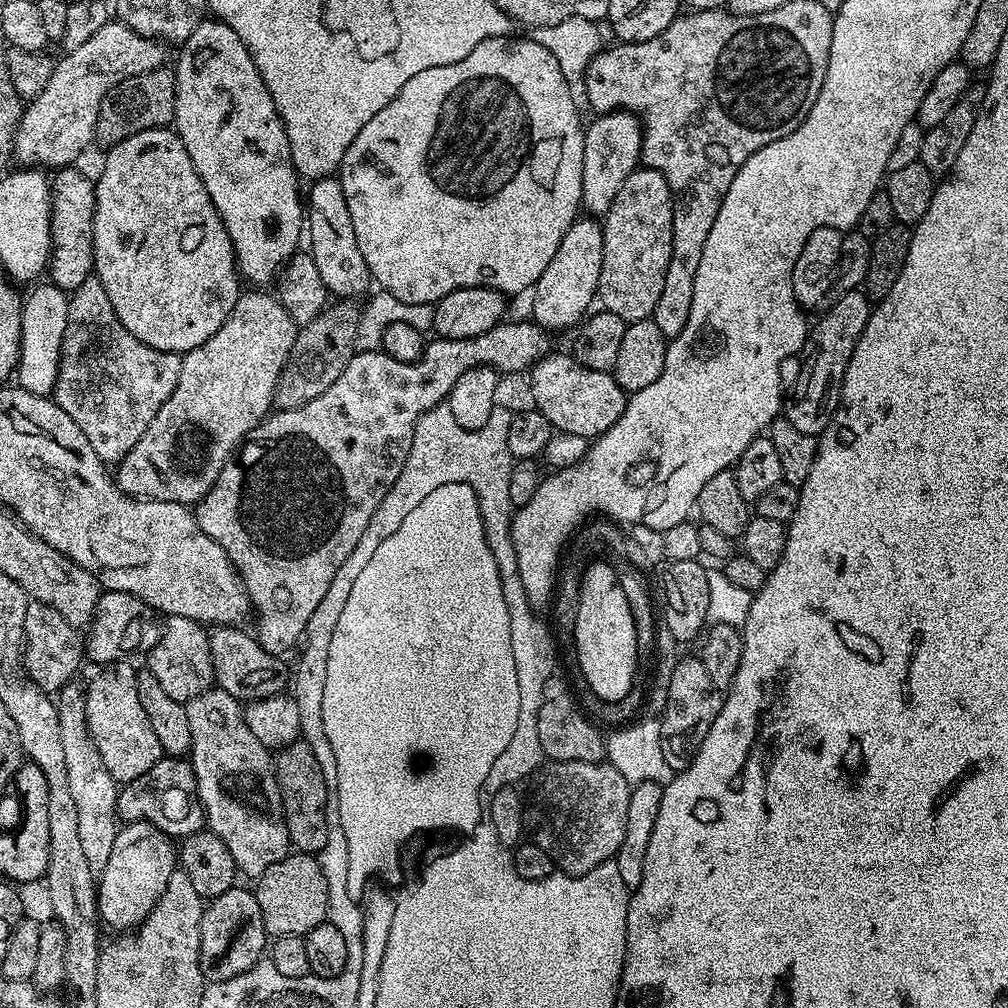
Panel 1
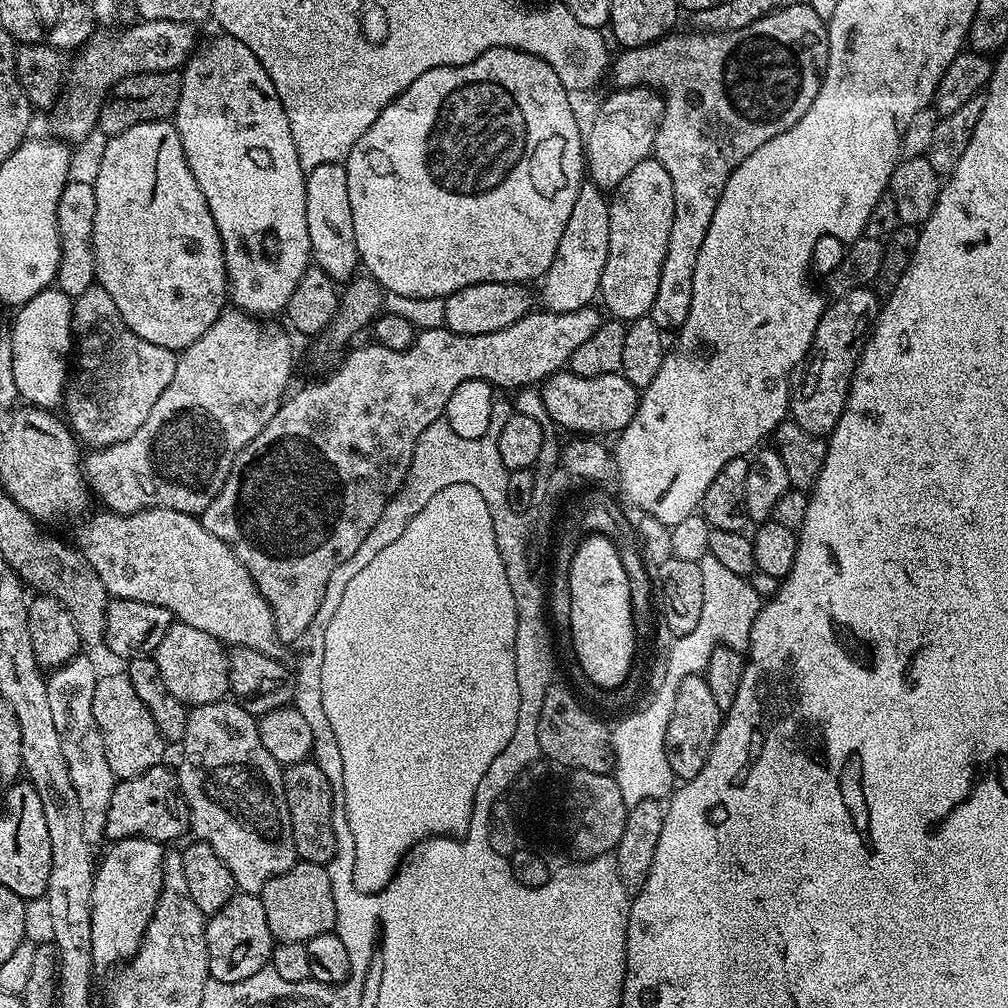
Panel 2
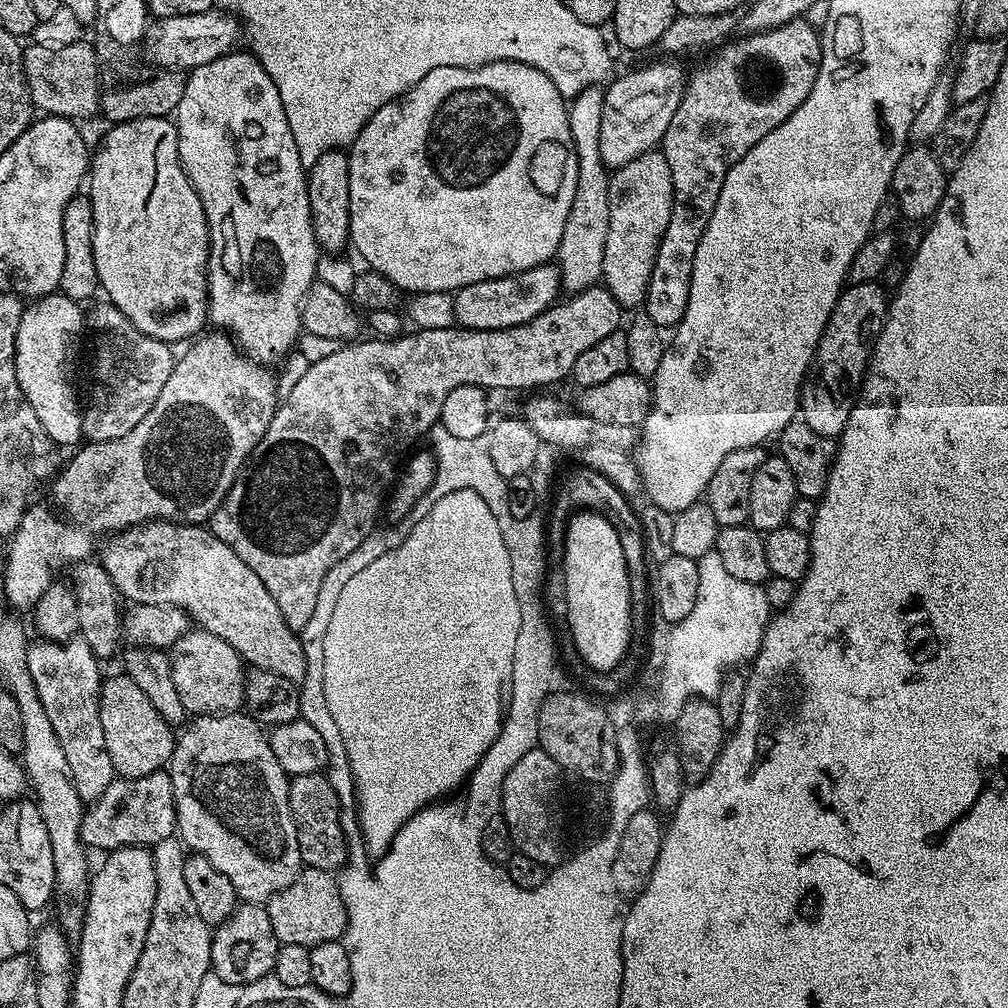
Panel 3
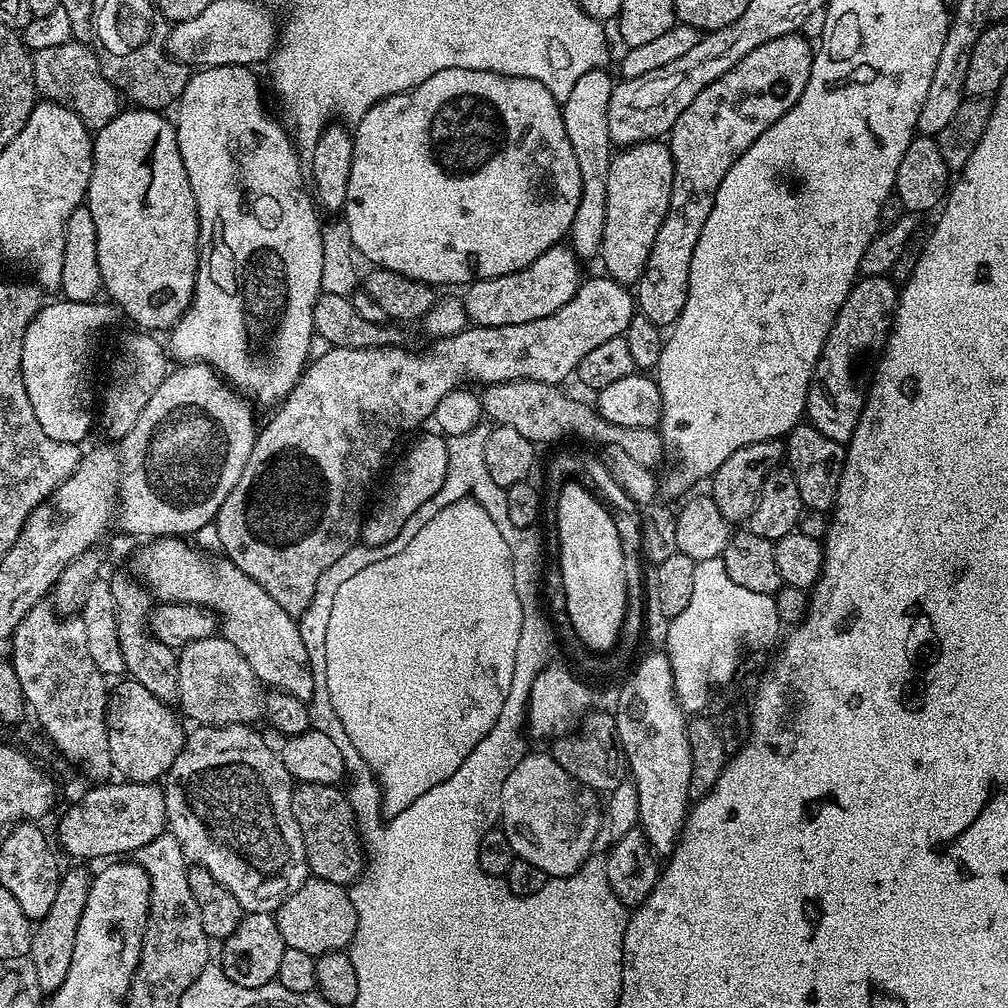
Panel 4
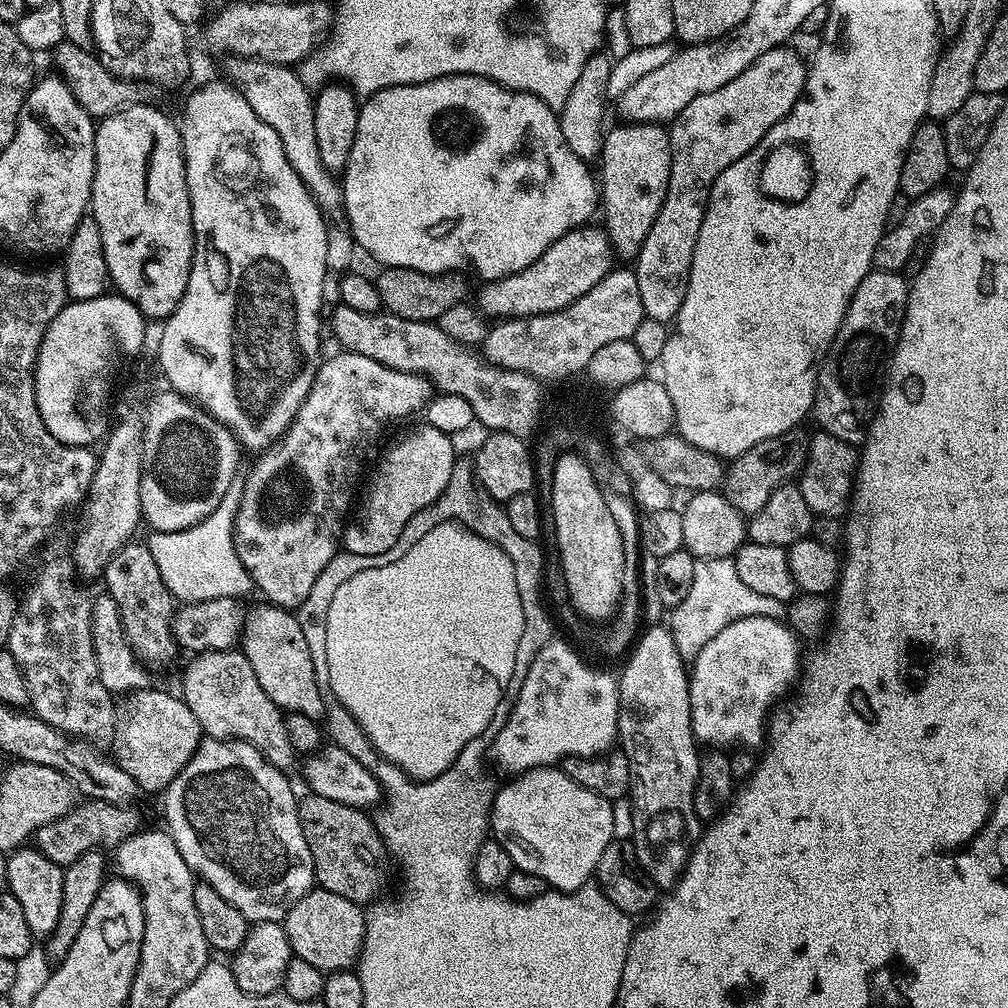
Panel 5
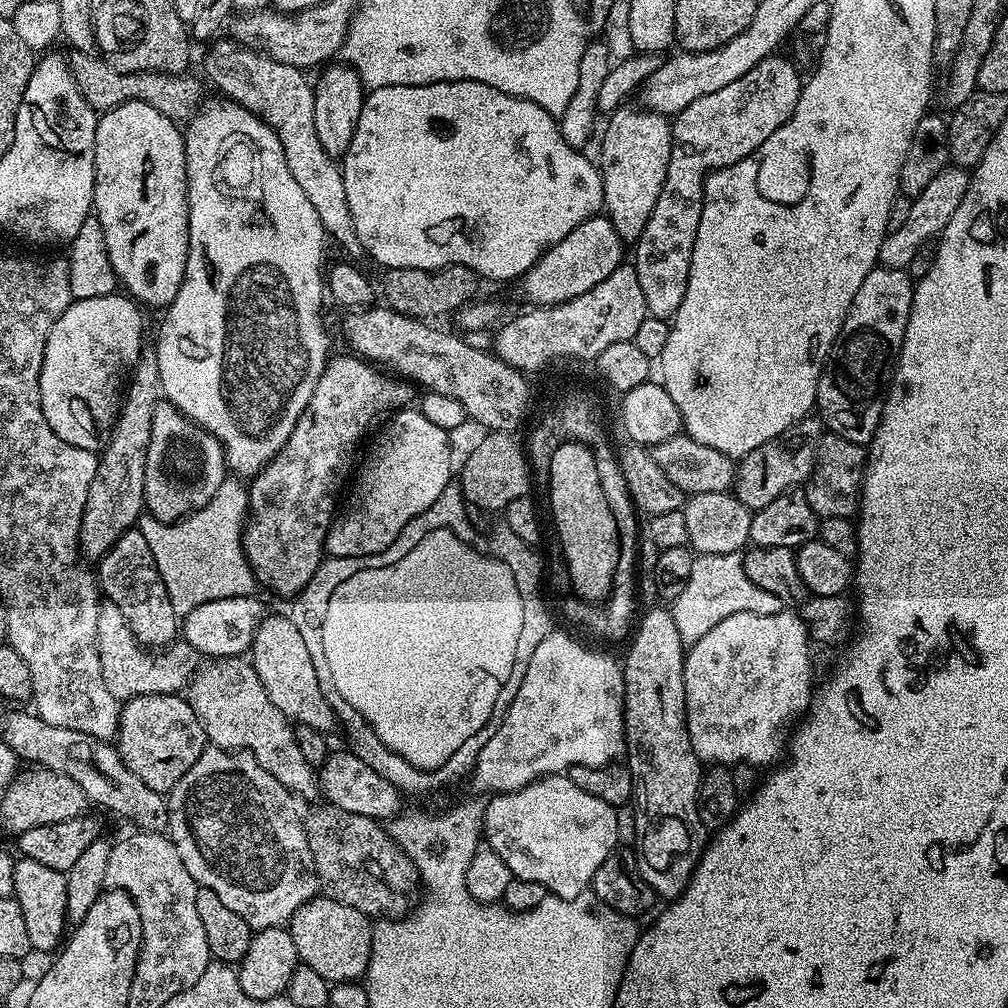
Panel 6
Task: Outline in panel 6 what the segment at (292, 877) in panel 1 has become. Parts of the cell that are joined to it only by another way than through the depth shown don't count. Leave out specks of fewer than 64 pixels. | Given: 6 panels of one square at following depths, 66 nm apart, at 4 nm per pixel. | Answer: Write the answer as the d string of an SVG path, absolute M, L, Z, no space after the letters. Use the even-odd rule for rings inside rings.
M323 894L304 903L287 925L297 961L310 966L310 970L318 970L329 982L356 982L367 973L373 927L373 921L362 910L354 910L354 906Z

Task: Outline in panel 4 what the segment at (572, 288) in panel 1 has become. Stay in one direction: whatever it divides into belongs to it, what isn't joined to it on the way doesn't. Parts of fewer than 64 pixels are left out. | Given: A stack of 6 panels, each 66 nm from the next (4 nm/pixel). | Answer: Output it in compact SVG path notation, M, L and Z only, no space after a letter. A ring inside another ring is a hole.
M601 68L586 72L576 81L568 98L561 103L563 125L570 146L574 149L582 181L582 194L579 195L568 240L573 252L582 260L593 259L597 255L604 233L607 175L614 155L609 138L609 104L614 79L608 73L607 69Z

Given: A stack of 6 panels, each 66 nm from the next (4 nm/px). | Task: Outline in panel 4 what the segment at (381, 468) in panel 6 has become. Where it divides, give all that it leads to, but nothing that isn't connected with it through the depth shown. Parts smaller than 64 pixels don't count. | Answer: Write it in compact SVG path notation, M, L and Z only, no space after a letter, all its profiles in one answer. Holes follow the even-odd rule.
M443 435L424 436L404 457L400 460L400 465L392 472L392 477L388 480L388 485L384 488L384 493L380 496L380 501L376 504L376 509L369 511L364 517L364 527L360 529L359 543L366 546L382 546L394 538L406 526L406 518L422 506L422 502L430 502L434 494L442 486L446 478L446 466L448 465L448 441Z

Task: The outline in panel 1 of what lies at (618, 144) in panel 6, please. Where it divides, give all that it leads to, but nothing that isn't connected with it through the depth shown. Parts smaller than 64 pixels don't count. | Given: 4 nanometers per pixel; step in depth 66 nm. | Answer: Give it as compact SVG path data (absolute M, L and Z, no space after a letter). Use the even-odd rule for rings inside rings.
M637 166L622 182L622 190L614 194L614 202L610 202L610 210L602 218L604 241L602 242L602 266L598 291L599 303L603 311L618 314L625 322L649 319L662 294L662 285L666 282L666 266L670 266L672 253L672 223L674 222L674 193L666 178L653 168Z

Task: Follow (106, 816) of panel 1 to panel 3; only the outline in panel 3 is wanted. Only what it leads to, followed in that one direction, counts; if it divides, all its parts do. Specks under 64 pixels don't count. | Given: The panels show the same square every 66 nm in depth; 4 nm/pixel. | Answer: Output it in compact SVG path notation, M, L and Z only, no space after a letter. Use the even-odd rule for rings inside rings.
M79 634L63 642L43 638L37 639L37 641L37 644L35 641L28 645L28 669L34 678L34 686L38 690L38 698L42 698L42 706L46 709L47 717L50 718L50 726L54 726L54 734L58 734L58 742L62 742L62 754L66 754L66 762L70 762L70 774L72 775L72 781L78 790L80 799L85 802L94 801L102 795L106 790L106 786L110 786L112 780L117 779L114 766L110 762L110 750L106 750L106 738L102 734L102 718L100 717L100 685L102 683L102 675L100 676L101 661L93 656L90 646L86 643L84 637Z

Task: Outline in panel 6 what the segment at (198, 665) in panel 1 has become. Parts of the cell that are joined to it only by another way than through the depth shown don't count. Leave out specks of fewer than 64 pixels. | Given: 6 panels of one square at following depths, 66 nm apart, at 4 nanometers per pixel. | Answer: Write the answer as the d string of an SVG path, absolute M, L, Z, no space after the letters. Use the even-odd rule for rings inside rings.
M244 656L209 659L196 669L186 689L186 699L198 722L202 722L209 745L252 752L261 766L270 770L270 774L274 774L274 778L278 778L278 782L282 782L289 792L300 798L317 795L317 773L313 765L302 758L293 725L282 714L282 710L270 702L266 686L262 686L258 674Z

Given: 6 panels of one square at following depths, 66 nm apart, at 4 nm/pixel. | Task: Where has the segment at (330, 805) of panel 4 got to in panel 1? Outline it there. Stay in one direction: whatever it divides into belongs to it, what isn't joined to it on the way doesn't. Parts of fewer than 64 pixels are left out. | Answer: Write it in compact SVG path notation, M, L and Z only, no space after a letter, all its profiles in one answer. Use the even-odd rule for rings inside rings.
M307 739L295 740L275 753L276 781L284 803L284 817L292 848L298 852L318 854L326 846L326 802L329 784L322 774L322 766L314 759Z

